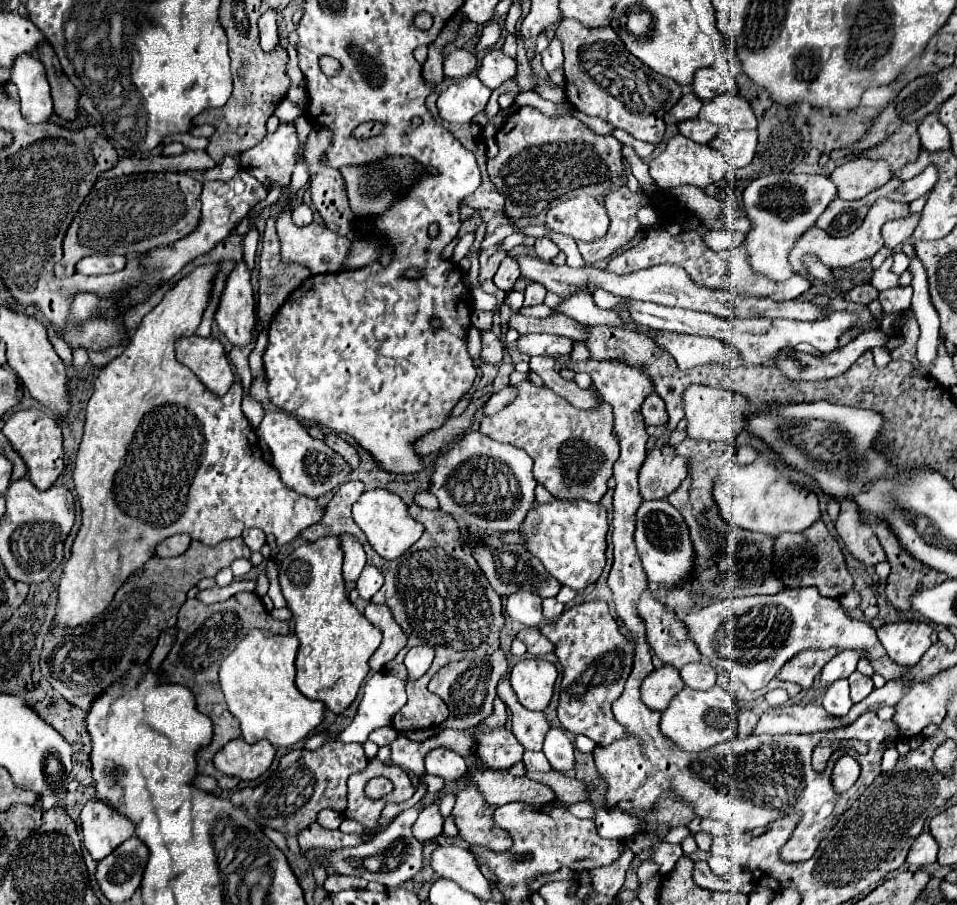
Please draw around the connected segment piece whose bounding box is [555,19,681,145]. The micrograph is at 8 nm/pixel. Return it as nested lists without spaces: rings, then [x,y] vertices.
[[[563,19],[555,37],[561,39],[565,53],[567,99],[577,111],[599,115],[645,143],[657,145],[663,141],[663,117],[681,97],[681,85],[677,81],[657,75],[653,69],[645,67],[623,47],[611,27],[587,29],[573,19]]]

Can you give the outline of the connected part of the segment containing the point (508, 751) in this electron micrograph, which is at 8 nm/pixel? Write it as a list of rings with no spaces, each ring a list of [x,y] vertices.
[[[481,725],[475,729],[473,753],[485,769],[507,769],[521,761],[523,751],[525,749],[507,727],[487,729]]]

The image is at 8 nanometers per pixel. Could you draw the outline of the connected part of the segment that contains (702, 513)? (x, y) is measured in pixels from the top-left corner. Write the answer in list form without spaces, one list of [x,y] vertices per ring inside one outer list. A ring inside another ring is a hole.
[[[685,439],[681,441],[675,451],[687,459],[689,475],[685,481],[667,497],[667,501],[683,515],[685,523],[691,531],[691,541],[695,545],[695,577],[691,583],[683,585],[677,591],[663,591],[657,583],[651,583],[649,589],[653,591],[655,599],[665,603],[675,613],[689,613],[691,601],[689,595],[693,591],[709,593],[715,601],[721,597],[743,597],[743,595],[773,595],[781,591],[781,585],[775,575],[771,575],[771,555],[773,555],[773,539],[763,533],[751,533],[733,529],[725,523],[717,511],[717,505],[711,499],[711,485],[713,477],[719,473],[725,463],[735,462],[736,448],[731,443],[713,443],[713,441],[697,441]]]

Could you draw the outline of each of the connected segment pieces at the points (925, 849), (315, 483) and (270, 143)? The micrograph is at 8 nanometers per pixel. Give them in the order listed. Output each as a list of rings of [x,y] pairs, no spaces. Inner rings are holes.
[[[923,831],[915,841],[913,841],[913,847],[907,855],[907,863],[911,865],[929,865],[929,863],[935,863],[937,861],[937,841],[931,837],[931,833]]]
[[[267,411],[259,425],[259,431],[261,431],[261,439],[271,449],[273,465],[277,467],[281,481],[301,495],[319,499],[323,493],[339,487],[351,471],[351,467],[343,461],[341,455],[329,449],[321,439],[313,439],[305,431],[303,423],[285,411]]]
[[[281,123],[275,133],[263,137],[261,143],[239,155],[241,169],[249,171],[263,187],[287,187],[295,169],[297,133],[291,123]]]

